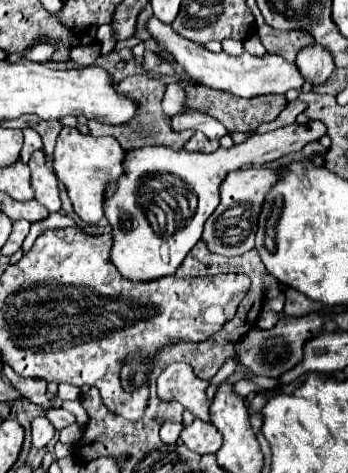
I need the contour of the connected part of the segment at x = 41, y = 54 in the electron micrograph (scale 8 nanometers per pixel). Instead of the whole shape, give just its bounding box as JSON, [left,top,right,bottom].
[26,43,58,61]

